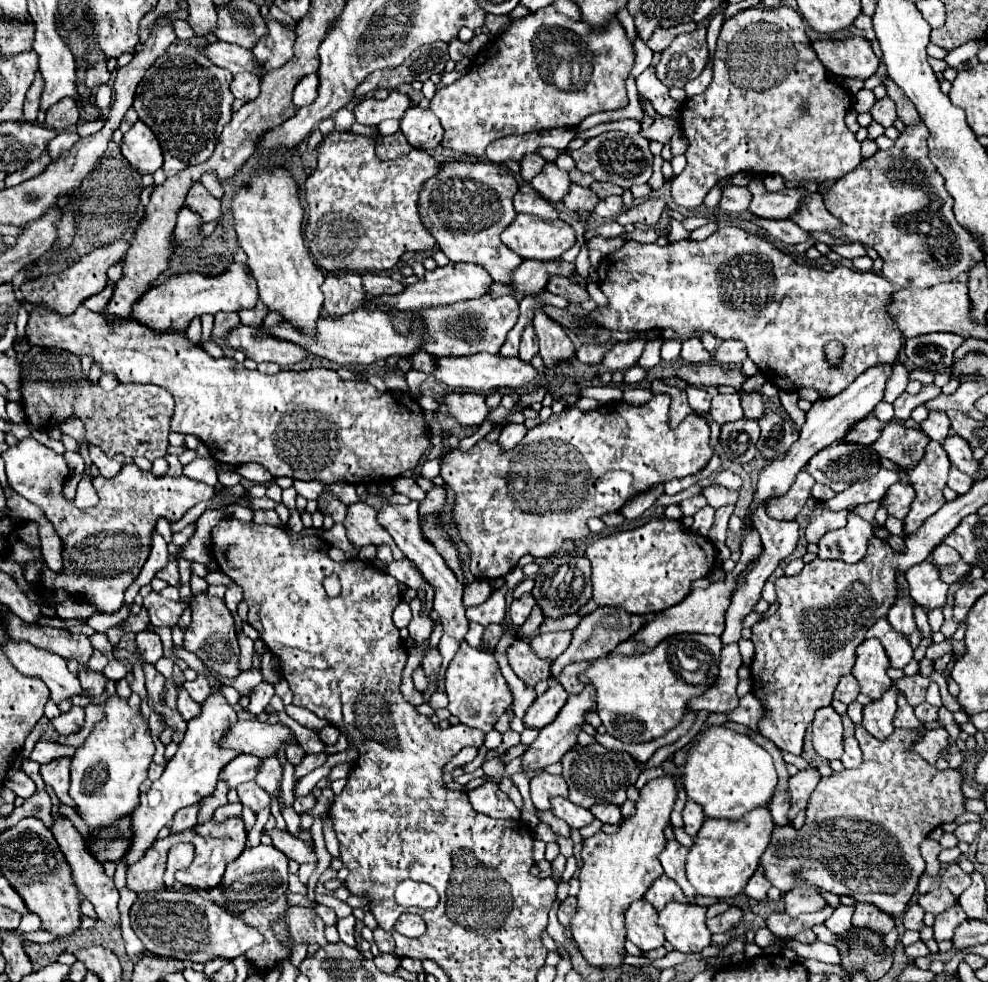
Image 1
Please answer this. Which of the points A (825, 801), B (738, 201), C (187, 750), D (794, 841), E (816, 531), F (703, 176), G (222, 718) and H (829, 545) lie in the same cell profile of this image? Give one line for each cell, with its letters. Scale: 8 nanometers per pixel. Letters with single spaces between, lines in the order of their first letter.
A D
B
C G
E
F
H

